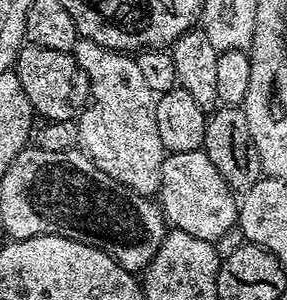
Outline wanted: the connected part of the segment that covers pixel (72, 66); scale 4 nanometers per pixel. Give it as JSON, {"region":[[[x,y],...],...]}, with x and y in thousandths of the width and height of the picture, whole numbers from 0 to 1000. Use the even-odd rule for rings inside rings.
{"region":[[[94,143],[63,170],[56,237],[98,340],[150,403],[254,403],[314,330],[314,263],[279,233],[254,180],[209,167],[153,167],[153,153]]]}

